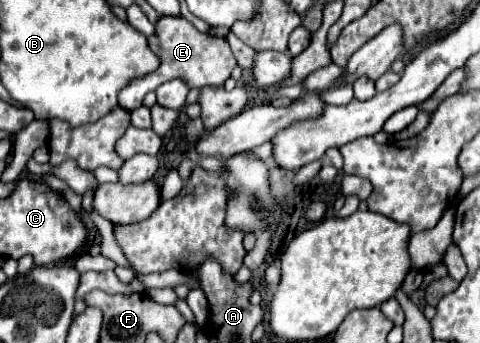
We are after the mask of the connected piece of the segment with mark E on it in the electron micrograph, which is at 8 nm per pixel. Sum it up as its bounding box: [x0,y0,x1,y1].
[118,17,236,111]

